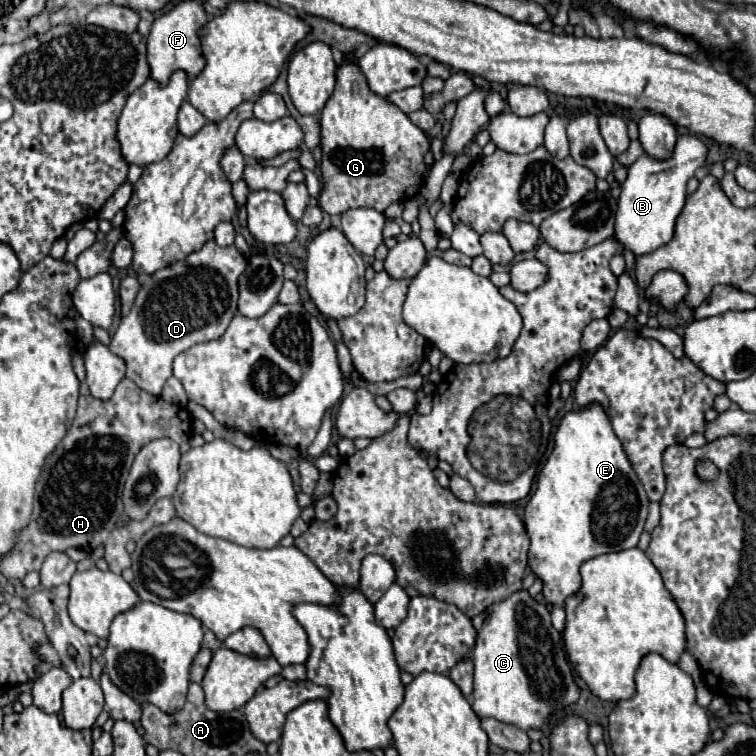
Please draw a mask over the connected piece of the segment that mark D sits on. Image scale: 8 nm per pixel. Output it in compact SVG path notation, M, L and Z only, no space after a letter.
M210 240L202 246L202 250L192 252L186 260L174 262L174 264L154 272L152 276L148 276L136 296L136 302L134 302L136 310L132 306L130 314L122 318L122 322L108 346L114 354L118 354L126 362L126 378L136 382L148 394L158 396L162 392L164 382L172 376L172 360L180 352L192 348L194 344L216 340L226 332L230 320L238 312L238 306L236 306L238 276L244 270L246 270L246 258L236 250L236 246L220 248L214 240Z

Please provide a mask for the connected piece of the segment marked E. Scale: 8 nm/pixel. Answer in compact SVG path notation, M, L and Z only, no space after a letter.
M592 402L590 406L566 412L554 434L554 448L538 474L536 492L532 494L524 512L524 526L530 538L528 564L544 582L542 592L546 602L562 606L566 596L578 592L582 584L578 568L582 562L612 550L634 548L644 530L646 516L648 496L622 448L620 438L612 430L604 408L598 402Z

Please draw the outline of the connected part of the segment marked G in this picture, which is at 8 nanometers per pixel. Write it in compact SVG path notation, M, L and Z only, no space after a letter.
M348 58L336 72L336 90L326 102L322 116L322 180L324 188L320 194L320 208L328 214L344 214L350 208L374 208L384 212L392 202L406 202L414 198L424 184L424 154L430 148L426 134L410 122L410 118L400 112L386 98L376 96L368 90L362 72Z

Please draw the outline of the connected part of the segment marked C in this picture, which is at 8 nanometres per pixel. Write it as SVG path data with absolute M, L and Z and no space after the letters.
M518 590L500 604L486 608L486 620L478 630L472 650L474 702L480 718L496 718L522 730L540 728L548 716L578 700L572 668L566 660L562 636L550 624L550 612L528 590Z

